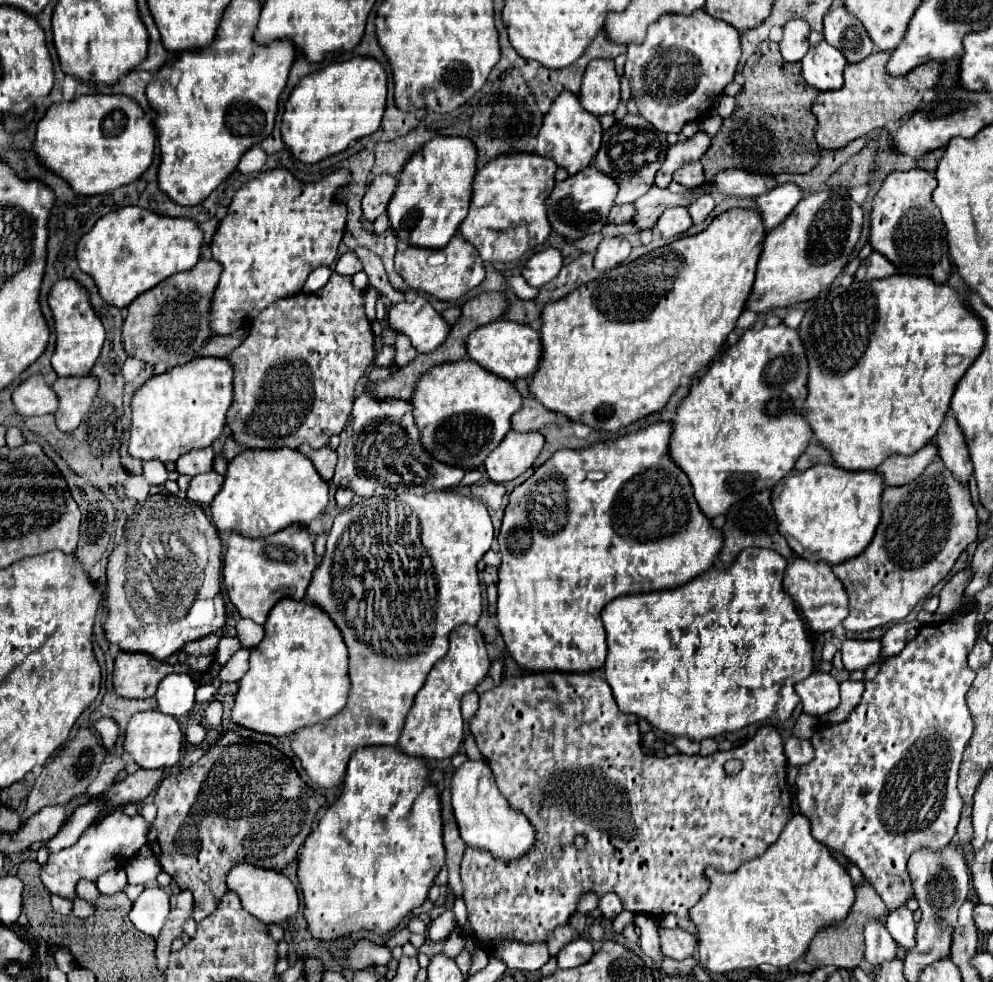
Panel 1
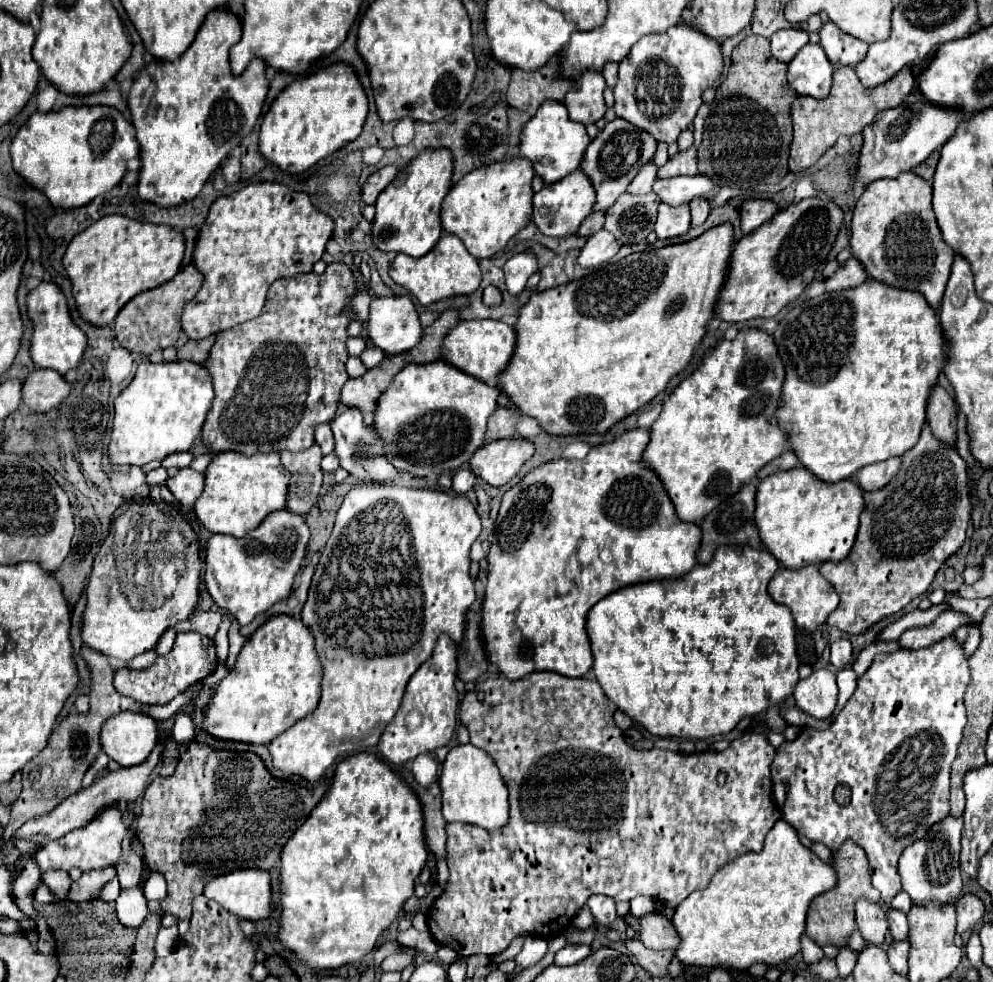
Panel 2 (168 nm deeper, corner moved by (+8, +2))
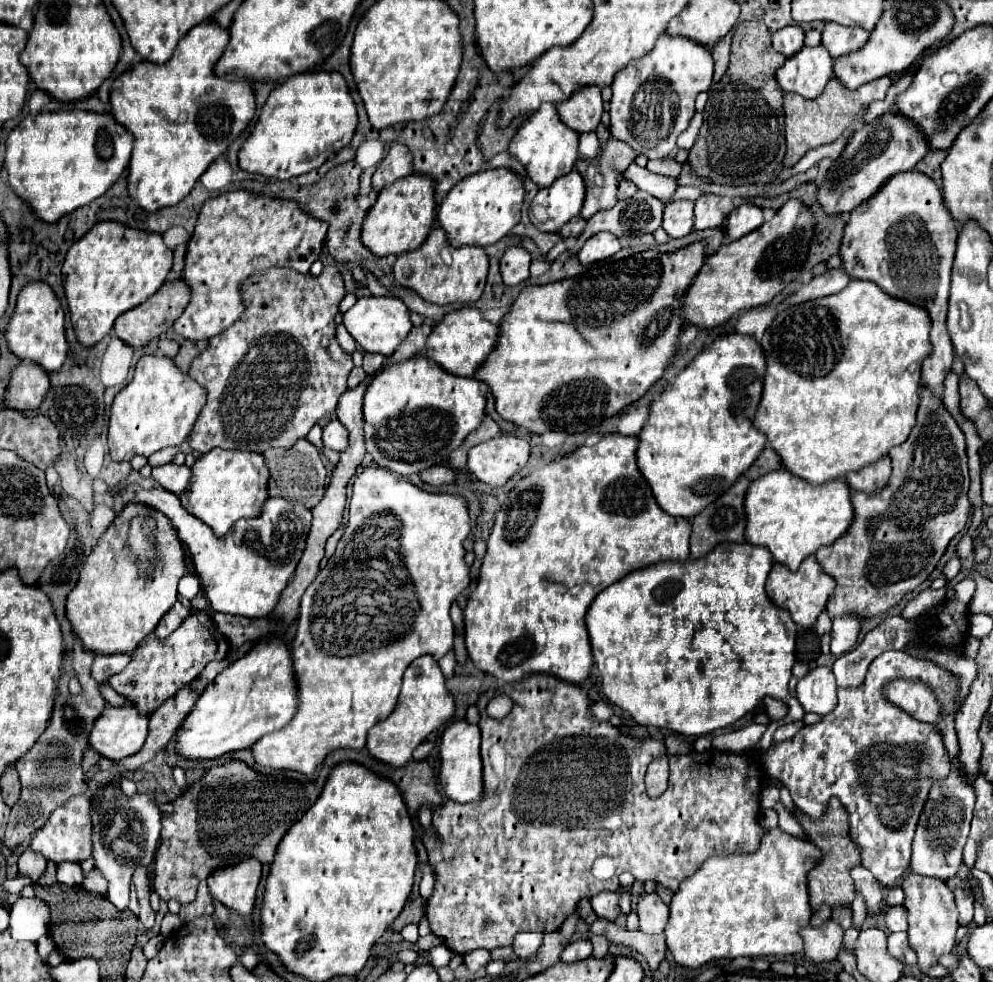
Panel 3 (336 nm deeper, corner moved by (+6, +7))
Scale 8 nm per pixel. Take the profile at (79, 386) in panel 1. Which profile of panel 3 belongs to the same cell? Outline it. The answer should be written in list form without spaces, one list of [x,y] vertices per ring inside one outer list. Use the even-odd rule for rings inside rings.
[[[21,361],[7,383],[5,407],[13,411],[37,409],[49,391],[49,375],[31,361]]]

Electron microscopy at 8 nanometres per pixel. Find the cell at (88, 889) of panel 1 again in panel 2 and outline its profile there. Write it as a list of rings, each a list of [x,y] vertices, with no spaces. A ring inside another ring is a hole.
[[[59,870],[43,872],[41,874],[41,882],[45,882],[51,888],[51,892],[55,892],[57,898],[65,898],[67,892],[69,892],[69,886],[71,886],[69,874],[67,872],[59,872]]]

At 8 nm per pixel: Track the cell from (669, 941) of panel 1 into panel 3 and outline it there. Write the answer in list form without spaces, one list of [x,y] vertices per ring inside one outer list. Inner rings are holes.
[[[643,893],[637,903],[639,915],[639,929],[643,933],[661,933],[669,919],[669,907],[661,901],[657,893]]]

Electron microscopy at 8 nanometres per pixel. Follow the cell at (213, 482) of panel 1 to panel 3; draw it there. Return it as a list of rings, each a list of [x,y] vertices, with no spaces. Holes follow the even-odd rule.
[[[167,463],[161,467],[155,467],[151,477],[155,479],[155,485],[161,485],[163,489],[181,495],[189,483],[191,477],[191,469],[187,465],[175,465],[175,463]]]

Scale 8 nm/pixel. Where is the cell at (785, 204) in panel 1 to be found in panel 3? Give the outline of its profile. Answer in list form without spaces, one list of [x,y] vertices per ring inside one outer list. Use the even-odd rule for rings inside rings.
[[[743,203],[741,207],[731,211],[731,215],[727,217],[725,229],[727,229],[729,241],[735,241],[735,239],[741,239],[743,235],[759,229],[761,225],[763,225],[763,211],[759,207],[755,207],[753,203]]]

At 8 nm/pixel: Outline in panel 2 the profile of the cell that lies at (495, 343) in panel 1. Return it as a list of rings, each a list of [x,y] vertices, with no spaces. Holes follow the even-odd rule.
[[[463,320],[459,322],[443,340],[443,358],[455,368],[493,384],[499,374],[509,366],[509,360],[515,352],[517,332],[513,326],[501,320]]]

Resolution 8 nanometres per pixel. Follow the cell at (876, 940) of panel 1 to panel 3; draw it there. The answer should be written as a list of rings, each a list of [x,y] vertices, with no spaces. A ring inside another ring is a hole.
[[[855,865],[851,869],[851,877],[855,881],[855,889],[865,897],[865,903],[867,903],[867,919],[873,921],[873,923],[879,923],[881,917],[883,917],[883,909],[881,909],[883,893],[881,893],[881,887],[875,881],[873,873],[869,869],[865,869],[863,865]]]

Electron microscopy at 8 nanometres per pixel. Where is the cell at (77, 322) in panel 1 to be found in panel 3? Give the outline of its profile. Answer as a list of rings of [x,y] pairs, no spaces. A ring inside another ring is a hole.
[[[43,281],[25,285],[17,297],[15,311],[5,327],[5,341],[13,355],[21,361],[35,361],[47,373],[57,371],[67,357],[67,339],[65,339],[65,315],[59,299],[51,287]]]

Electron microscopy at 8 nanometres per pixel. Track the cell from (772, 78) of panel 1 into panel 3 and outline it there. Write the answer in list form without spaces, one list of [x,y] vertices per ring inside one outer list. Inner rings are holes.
[[[745,21],[737,25],[731,45],[731,61],[727,73],[719,83],[713,83],[709,89],[709,101],[703,111],[703,125],[699,129],[697,141],[689,151],[689,165],[701,177],[707,177],[711,183],[719,185],[767,185],[779,177],[783,169],[783,91],[775,83],[775,69],[783,65],[785,55],[777,53],[771,45],[771,33],[763,23]]]

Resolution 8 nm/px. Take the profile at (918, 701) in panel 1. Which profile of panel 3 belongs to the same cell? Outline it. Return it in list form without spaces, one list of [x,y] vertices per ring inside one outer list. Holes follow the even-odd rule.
[[[887,651],[875,657],[875,661],[869,665],[863,685],[837,691],[839,705],[835,711],[825,715],[815,725],[805,725],[793,739],[771,745],[761,755],[765,775],[775,781],[781,781],[791,791],[793,803],[803,809],[803,813],[811,819],[819,819],[825,815],[827,803],[833,795],[841,799],[845,811],[849,813],[849,833],[861,851],[861,861],[871,873],[875,873],[875,879],[883,887],[893,887],[907,871],[911,859],[911,841],[915,835],[919,813],[927,801],[931,783],[941,781],[949,773],[949,757],[943,747],[943,737],[937,733],[935,725],[913,719],[911,715],[881,697],[881,687],[897,677],[917,677],[921,681],[927,681],[927,685],[937,691],[937,699],[941,701],[943,709],[947,713],[957,711],[955,695],[959,691],[959,683],[955,677],[951,677],[951,673],[933,665],[931,661],[919,661],[917,657],[907,655],[905,651]]]

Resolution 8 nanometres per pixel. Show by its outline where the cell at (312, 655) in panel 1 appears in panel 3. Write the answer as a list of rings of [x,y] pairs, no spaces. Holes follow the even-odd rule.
[[[283,637],[257,643],[243,659],[223,669],[199,695],[195,709],[183,719],[173,739],[177,755],[203,761],[217,759],[225,753],[249,749],[265,733],[277,731],[293,719],[297,711],[297,683],[291,665],[291,653]]]

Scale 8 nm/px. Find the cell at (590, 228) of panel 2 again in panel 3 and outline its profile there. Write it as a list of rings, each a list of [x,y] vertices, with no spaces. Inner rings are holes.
[[[573,217],[567,225],[563,225],[563,229],[559,229],[557,233],[563,237],[563,239],[569,239],[569,237],[579,237],[579,233],[583,231],[583,227],[585,227],[585,219],[581,219],[581,217]]]

